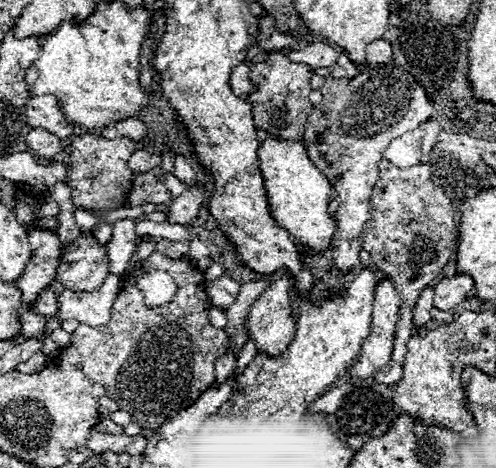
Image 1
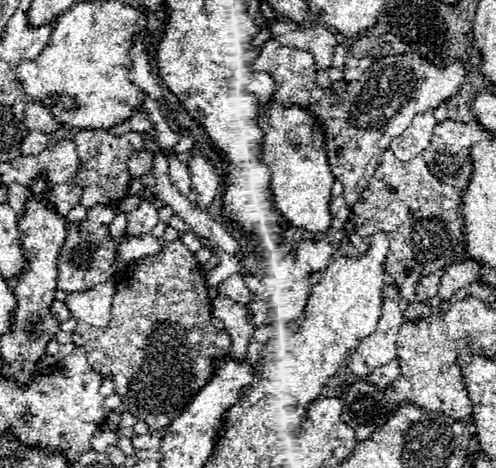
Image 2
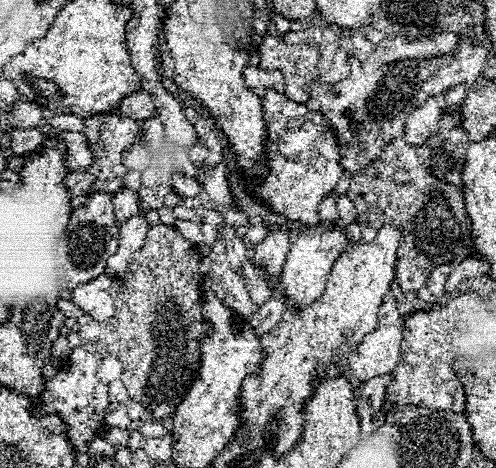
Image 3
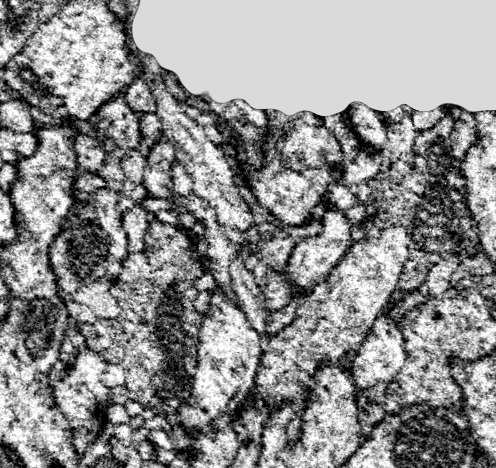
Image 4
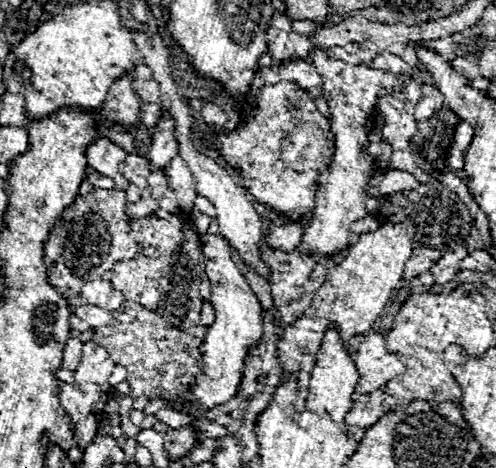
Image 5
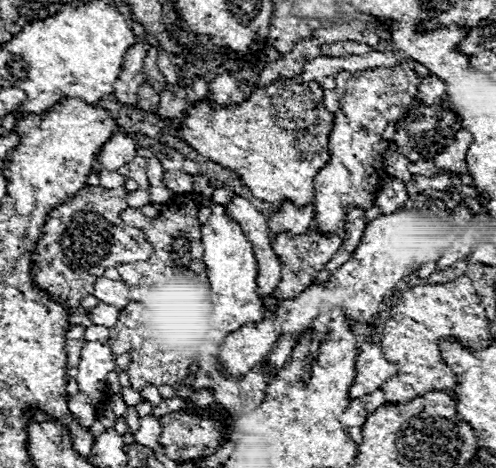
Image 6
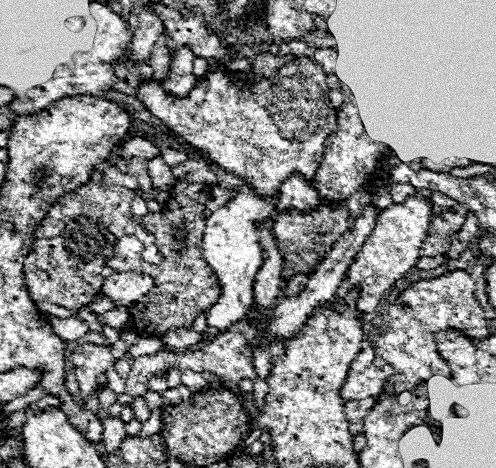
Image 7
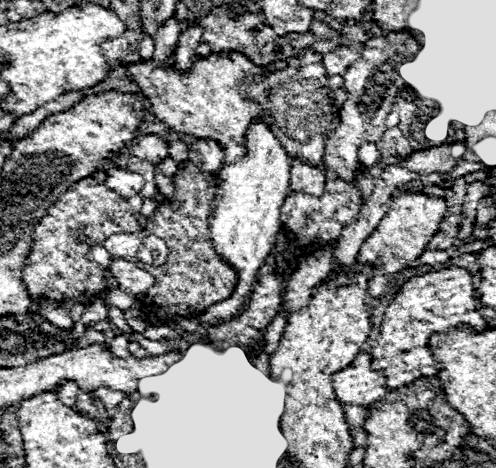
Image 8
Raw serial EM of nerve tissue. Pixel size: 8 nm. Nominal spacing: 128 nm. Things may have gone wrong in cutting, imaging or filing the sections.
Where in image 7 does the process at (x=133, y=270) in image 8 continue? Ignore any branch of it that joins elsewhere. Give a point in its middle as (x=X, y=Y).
(x=126, y=288)

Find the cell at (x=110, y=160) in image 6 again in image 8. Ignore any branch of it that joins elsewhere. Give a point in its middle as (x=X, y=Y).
(x=151, y=148)

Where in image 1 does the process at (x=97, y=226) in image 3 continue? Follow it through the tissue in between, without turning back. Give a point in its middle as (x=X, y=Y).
(x=84, y=266)

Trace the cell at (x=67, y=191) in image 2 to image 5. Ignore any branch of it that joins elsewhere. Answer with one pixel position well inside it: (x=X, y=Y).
(x=99, y=182)

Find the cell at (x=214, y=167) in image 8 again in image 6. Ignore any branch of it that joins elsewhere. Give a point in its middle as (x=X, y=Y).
(x=176, y=183)

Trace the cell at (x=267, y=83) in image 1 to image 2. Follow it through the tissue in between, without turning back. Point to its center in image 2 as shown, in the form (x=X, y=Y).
(x=288, y=65)

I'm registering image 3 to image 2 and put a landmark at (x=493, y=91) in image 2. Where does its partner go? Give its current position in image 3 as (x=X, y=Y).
(x=493, y=95)

